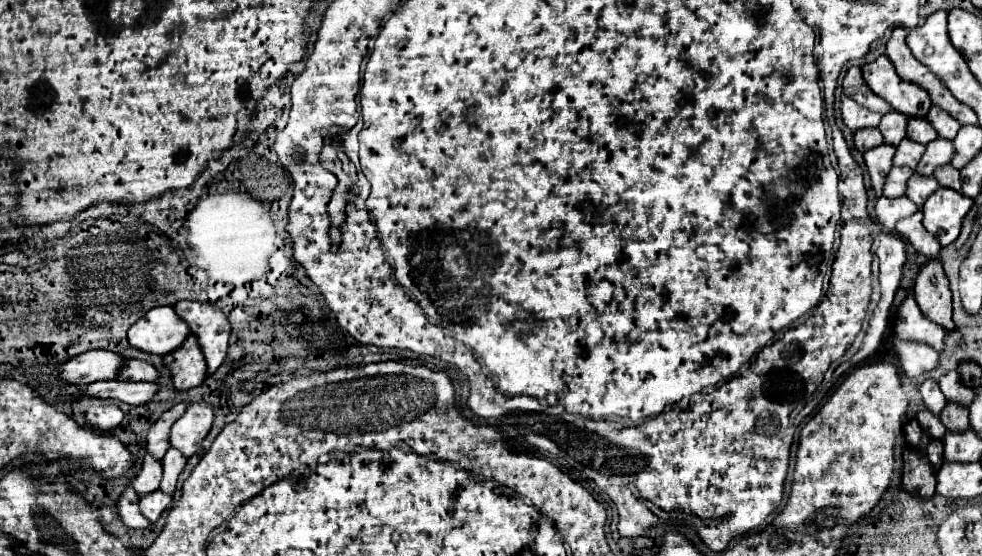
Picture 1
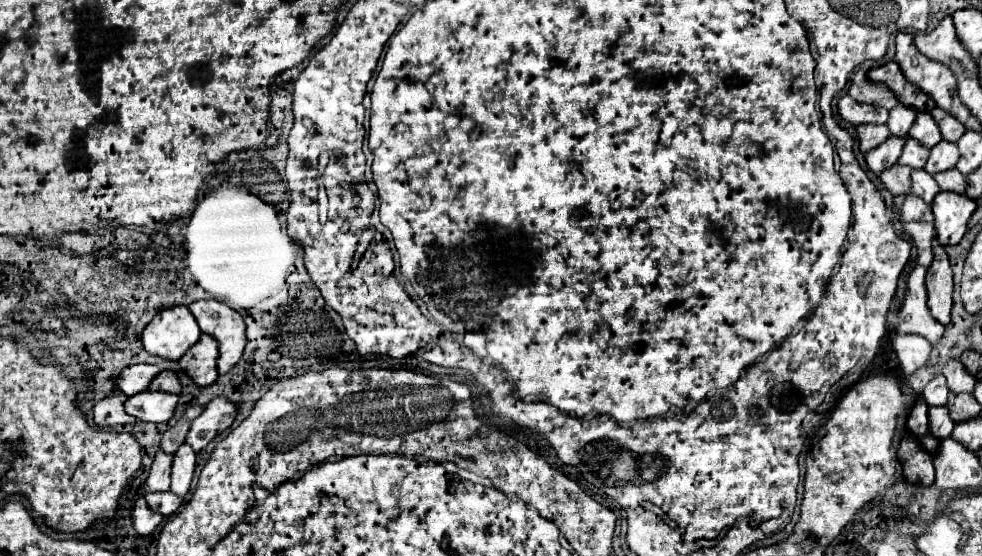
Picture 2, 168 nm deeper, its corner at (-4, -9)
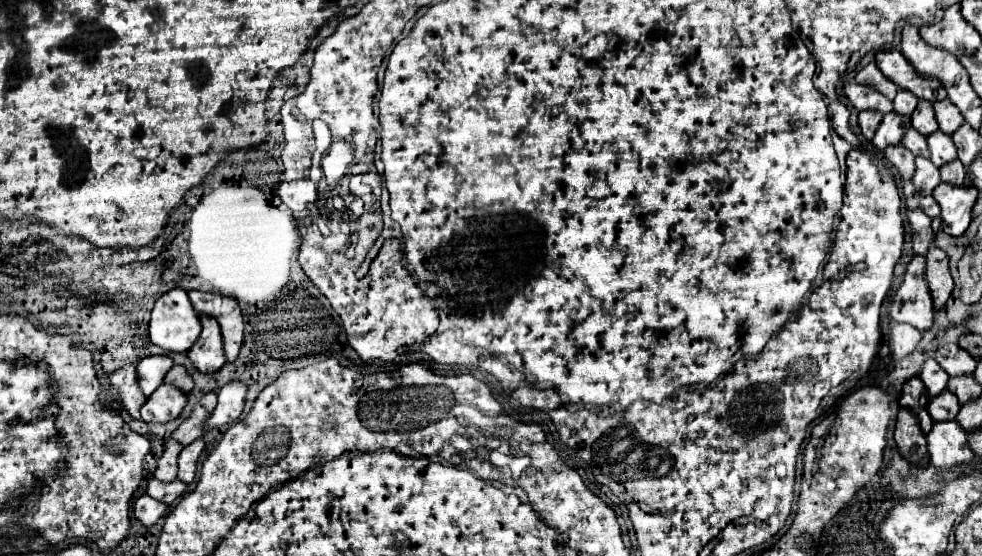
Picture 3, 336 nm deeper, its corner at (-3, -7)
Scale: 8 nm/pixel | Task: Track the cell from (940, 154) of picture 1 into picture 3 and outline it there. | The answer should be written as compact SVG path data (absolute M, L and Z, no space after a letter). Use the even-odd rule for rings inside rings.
M936 130L934 134L930 134L928 136L928 146L930 146L930 160L938 168L946 162L956 160L956 146L954 146L952 138L946 136L944 132Z

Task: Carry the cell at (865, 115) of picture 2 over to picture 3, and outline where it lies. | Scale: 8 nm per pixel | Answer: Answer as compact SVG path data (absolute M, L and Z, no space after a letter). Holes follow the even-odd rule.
M850 80L850 82L844 84L844 94L846 94L846 98L850 100L850 104L858 112L862 112L862 110L878 110L882 114L888 114L892 110L892 102L890 100L882 98L882 94L874 92L874 88L856 84L854 80Z

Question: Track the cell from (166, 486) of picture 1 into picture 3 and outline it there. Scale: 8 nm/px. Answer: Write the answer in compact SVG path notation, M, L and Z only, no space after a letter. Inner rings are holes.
M198 438L192 444L188 444L180 456L178 456L178 480L184 484L192 484L196 476L196 460L204 448L204 440Z

